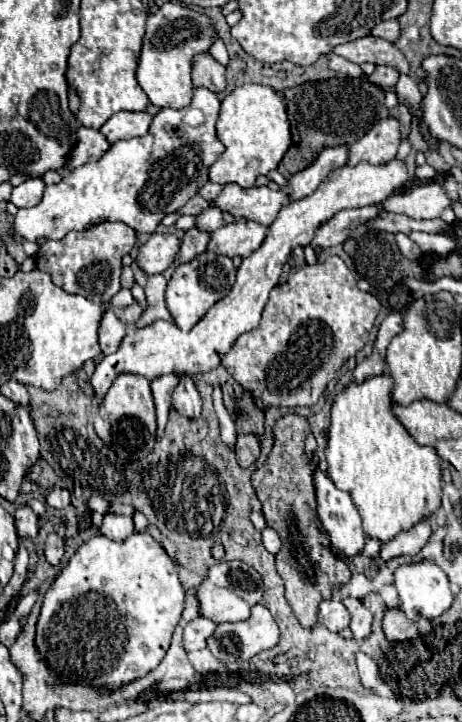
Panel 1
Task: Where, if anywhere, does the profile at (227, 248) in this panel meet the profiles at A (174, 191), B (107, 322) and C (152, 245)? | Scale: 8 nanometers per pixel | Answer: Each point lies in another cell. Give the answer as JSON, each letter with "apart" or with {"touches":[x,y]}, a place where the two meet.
{"A":"apart","B":"apart","C":"apart"}

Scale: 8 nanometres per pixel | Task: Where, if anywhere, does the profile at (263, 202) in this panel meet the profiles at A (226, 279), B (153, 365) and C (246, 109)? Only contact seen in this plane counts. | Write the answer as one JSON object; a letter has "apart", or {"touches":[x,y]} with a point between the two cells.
{"A":"apart","B":{"touches":[278,212]},"C":{"touches":[238,185]}}

